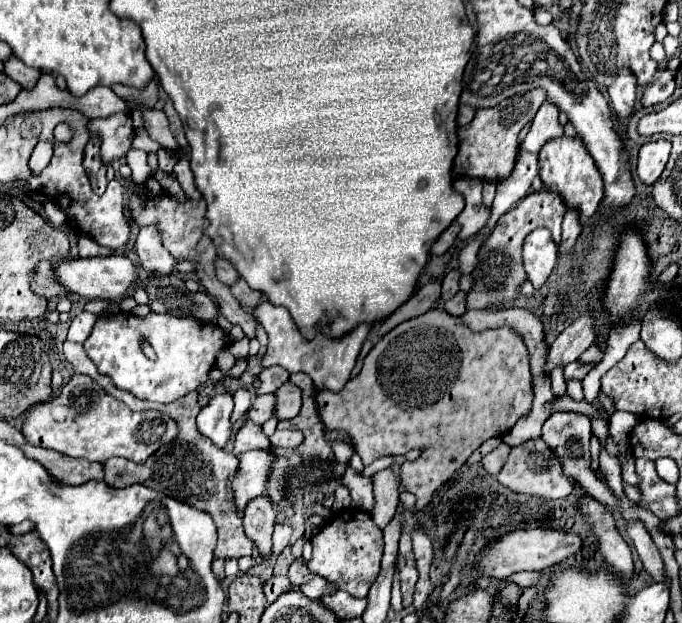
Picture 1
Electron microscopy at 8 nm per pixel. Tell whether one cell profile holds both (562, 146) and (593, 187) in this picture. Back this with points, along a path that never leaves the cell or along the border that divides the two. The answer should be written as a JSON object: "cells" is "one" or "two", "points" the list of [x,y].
{"cells":"one","points":[[576,157],[585,168],[594,178]]}

